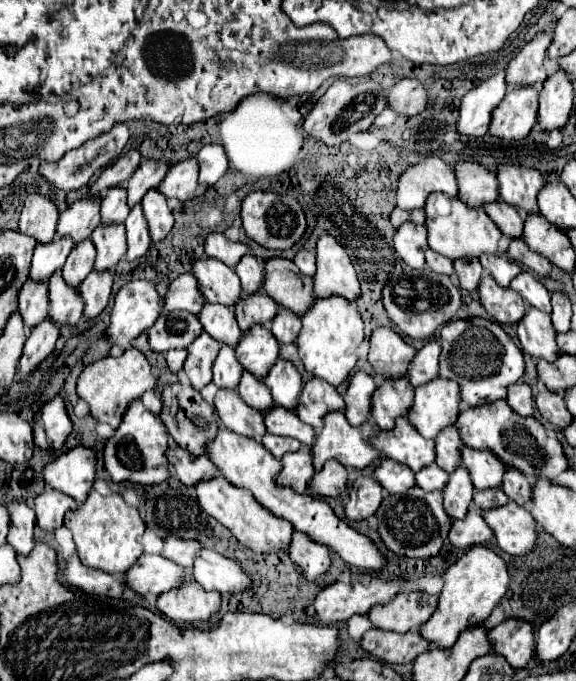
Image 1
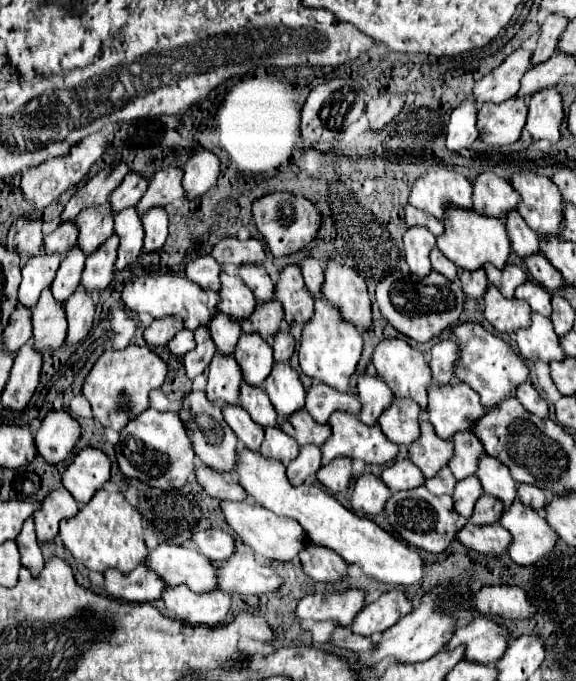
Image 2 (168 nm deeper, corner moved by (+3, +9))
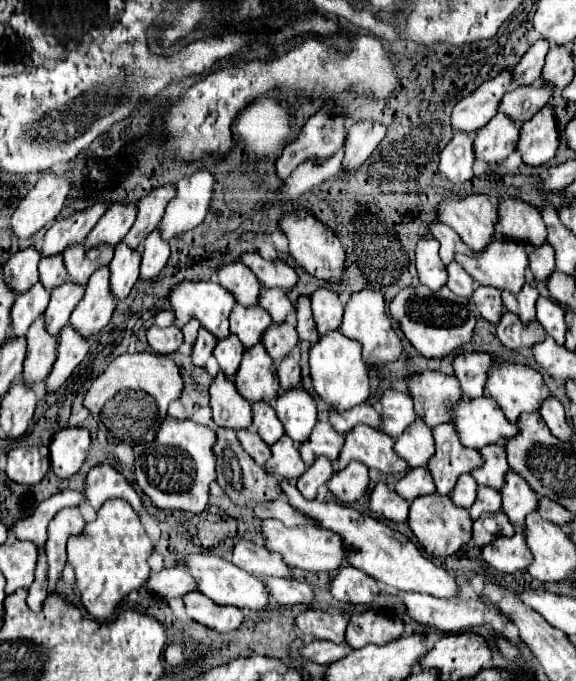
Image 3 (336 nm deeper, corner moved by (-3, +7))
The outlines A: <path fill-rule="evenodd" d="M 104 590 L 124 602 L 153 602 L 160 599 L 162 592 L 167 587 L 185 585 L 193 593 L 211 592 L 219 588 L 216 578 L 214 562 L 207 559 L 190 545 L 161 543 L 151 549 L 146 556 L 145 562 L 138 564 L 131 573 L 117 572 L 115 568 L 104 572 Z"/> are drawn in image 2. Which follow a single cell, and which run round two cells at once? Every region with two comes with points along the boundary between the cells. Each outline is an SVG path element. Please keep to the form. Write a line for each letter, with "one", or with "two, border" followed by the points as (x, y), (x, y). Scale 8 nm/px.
A: two, border (144, 562), (156, 573), (167, 586)

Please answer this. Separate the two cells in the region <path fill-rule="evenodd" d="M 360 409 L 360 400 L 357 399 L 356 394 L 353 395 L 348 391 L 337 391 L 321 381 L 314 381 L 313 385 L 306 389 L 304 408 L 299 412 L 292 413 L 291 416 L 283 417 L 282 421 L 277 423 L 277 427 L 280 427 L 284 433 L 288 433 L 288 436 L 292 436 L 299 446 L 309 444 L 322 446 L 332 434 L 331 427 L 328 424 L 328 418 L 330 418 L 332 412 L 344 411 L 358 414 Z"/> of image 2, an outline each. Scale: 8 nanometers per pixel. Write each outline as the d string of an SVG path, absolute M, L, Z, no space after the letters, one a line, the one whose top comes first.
M321 381L306 389L304 410L320 424L328 424L332 412L344 411L358 414L361 409L356 394L337 391Z
M304 408L292 413L291 416L283 417L282 421L277 423L277 427L280 427L284 433L288 433L288 436L292 436L299 446L309 444L322 446L332 434L329 424L314 421Z

